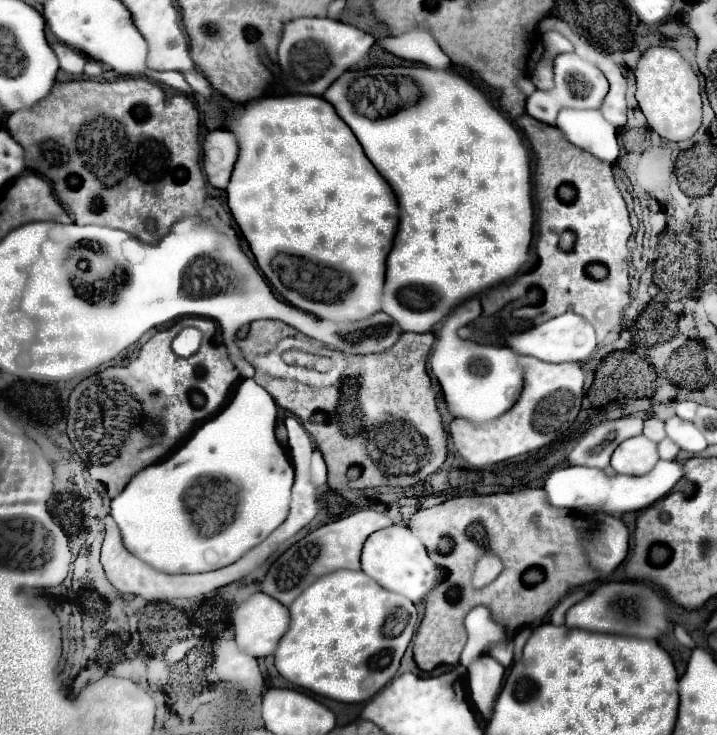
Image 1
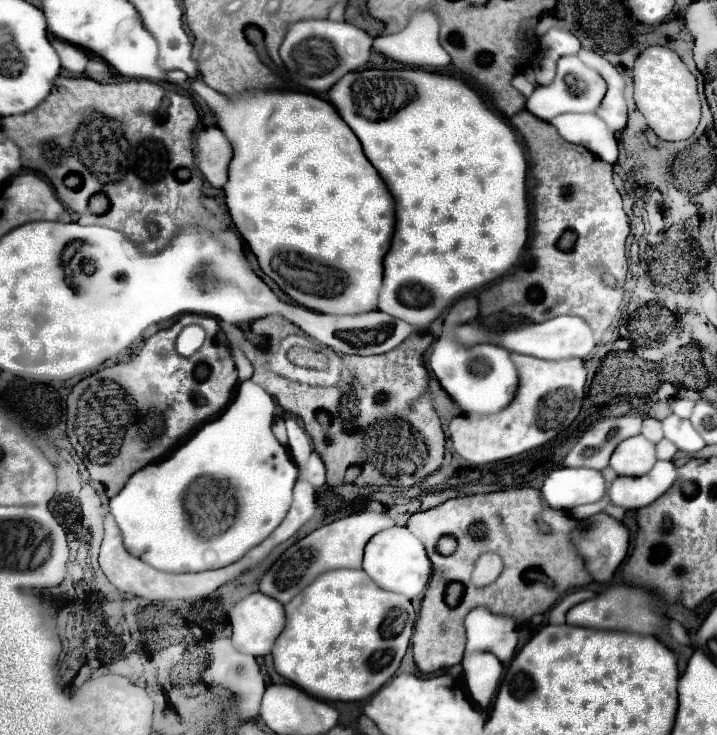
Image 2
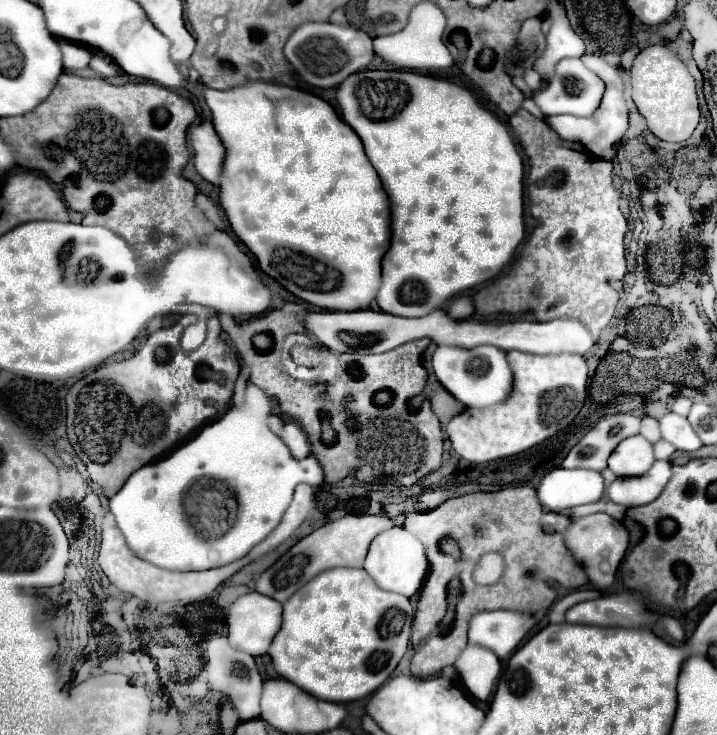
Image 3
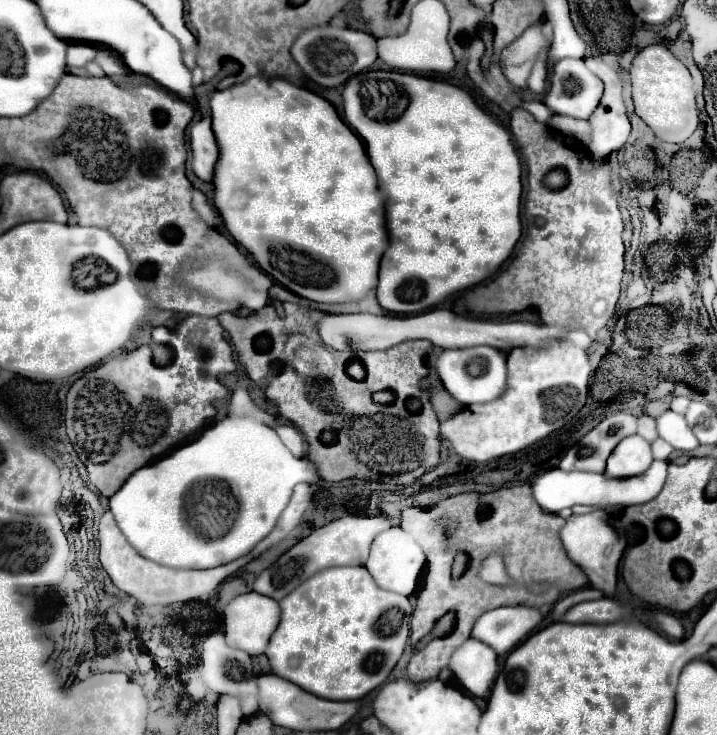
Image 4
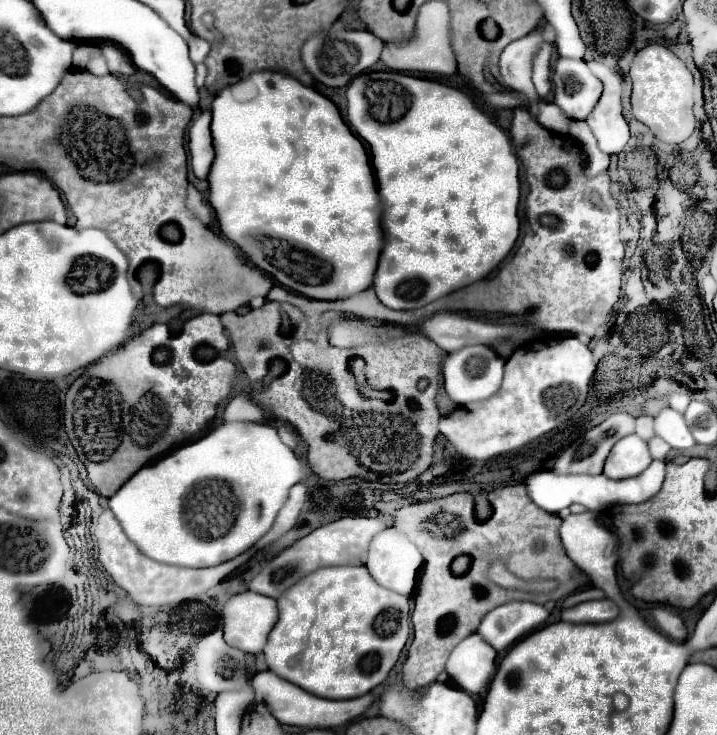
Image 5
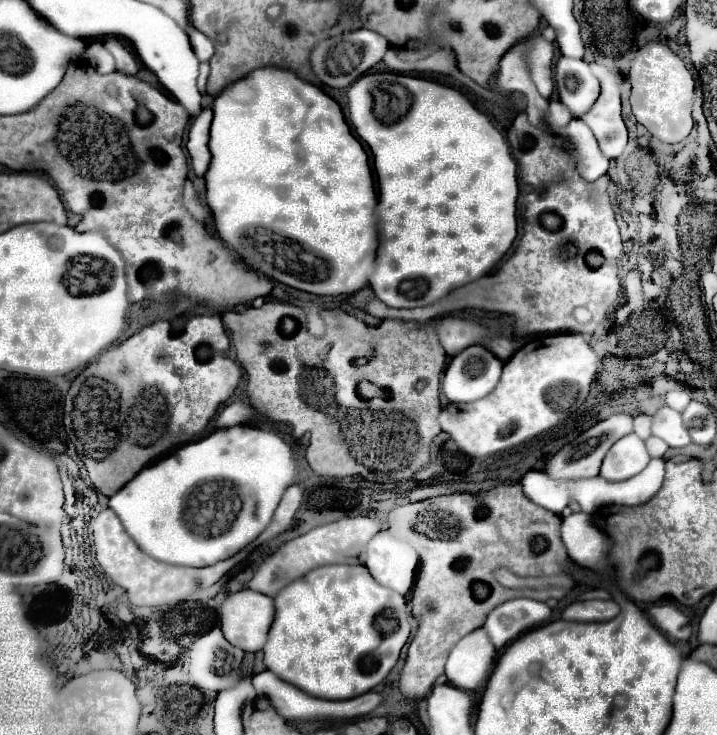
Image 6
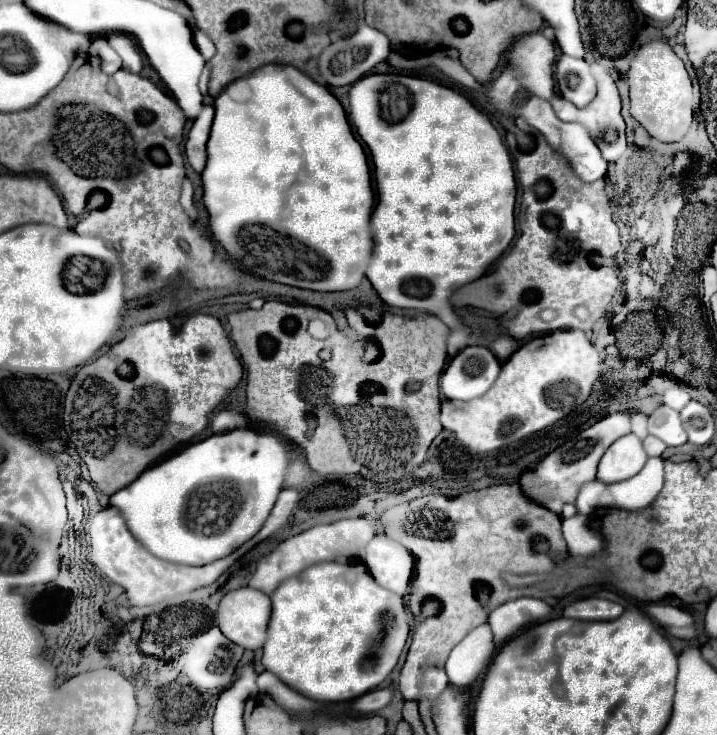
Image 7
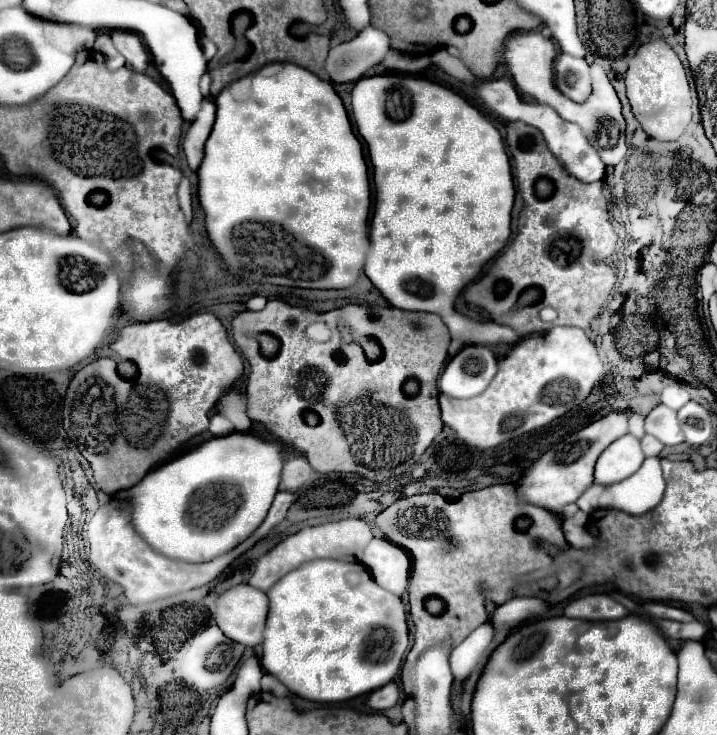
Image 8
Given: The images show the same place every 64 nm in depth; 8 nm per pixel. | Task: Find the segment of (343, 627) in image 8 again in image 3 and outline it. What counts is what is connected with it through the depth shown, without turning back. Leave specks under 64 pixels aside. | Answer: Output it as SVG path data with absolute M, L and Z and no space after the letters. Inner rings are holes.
M332 568L312 578L304 588L294 592L284 602L282 628L274 636L272 664L274 670L296 684L304 692L328 700L328 702L354 702L370 696L376 688L380 688L400 658L404 656L410 640L410 624L414 620L414 608L406 596L396 592L386 592L374 584L362 568Z

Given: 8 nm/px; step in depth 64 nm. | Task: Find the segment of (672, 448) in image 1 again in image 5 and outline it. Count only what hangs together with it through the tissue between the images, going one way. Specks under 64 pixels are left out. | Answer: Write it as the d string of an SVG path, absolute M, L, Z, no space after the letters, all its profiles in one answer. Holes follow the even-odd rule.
M654 436L654 438L648 440L648 448L650 448L652 458L656 458L656 460L664 460L666 454L670 452L670 446L664 440L660 440L658 436Z

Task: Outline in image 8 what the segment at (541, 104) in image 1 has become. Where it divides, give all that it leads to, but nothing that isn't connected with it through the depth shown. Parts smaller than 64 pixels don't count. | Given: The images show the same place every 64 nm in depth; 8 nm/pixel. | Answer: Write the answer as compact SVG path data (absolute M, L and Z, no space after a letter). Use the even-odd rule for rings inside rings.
M560 54L554 62L556 70L556 86L562 94L566 94L574 102L584 102L590 92L590 66L584 58L572 58L568 54Z

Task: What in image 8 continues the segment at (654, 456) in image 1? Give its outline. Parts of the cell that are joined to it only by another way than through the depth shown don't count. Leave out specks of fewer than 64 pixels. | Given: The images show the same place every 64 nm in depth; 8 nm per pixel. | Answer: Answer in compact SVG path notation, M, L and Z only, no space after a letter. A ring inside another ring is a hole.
M626 434L620 440L614 440L598 456L594 468L594 482L602 486L616 484L632 476L632 472L636 472L636 468L640 468L642 462L644 462L644 454L640 450L640 440L634 438L632 434Z

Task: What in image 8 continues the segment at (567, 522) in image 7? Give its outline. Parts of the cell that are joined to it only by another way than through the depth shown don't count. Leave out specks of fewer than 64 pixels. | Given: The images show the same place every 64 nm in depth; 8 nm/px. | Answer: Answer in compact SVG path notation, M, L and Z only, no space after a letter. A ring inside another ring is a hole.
M564 524L564 536L570 546L574 548L590 548L594 544L594 538L588 534L586 528L574 526L574 524Z

